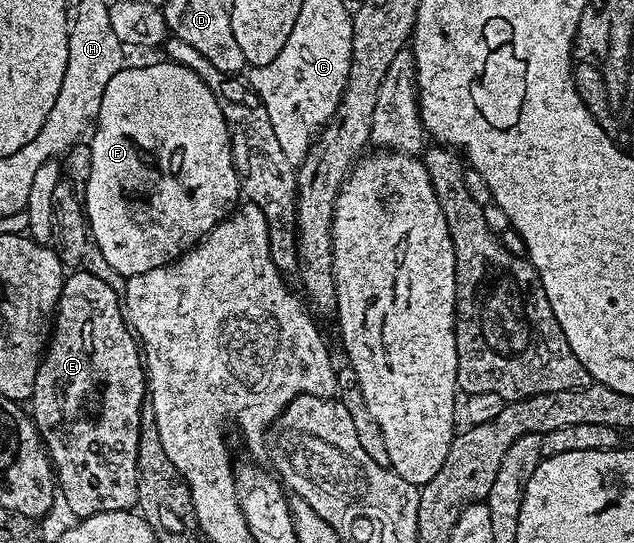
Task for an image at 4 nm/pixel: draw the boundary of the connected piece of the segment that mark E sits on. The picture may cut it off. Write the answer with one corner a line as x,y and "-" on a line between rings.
87,271
69,272
60,292
60,302
56,305
48,348
34,379
30,416
52,459
58,489
79,519
106,511
132,509
136,505
136,460
142,432
140,408
143,405
145,408
146,366
141,346
126,320
121,294
110,287
110,283
102,283
98,275

